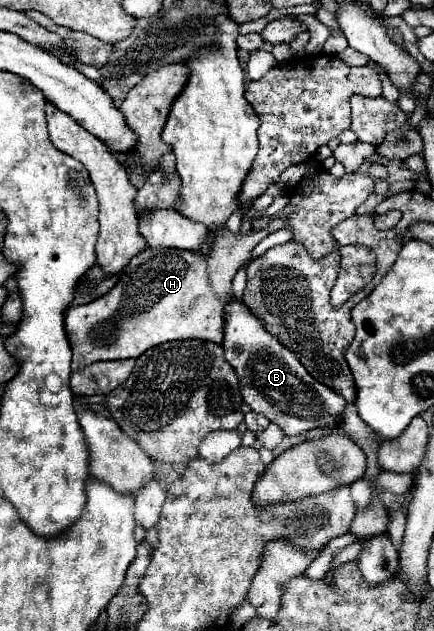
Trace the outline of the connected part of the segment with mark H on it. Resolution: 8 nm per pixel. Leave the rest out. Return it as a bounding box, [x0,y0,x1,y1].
[65,217,287,371]

